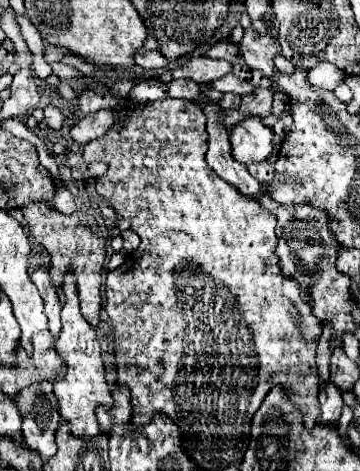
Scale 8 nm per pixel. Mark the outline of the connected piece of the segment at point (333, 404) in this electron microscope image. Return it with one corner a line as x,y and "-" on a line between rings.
328,380
326,384
322,384
318,400
320,400
320,404
322,404
320,422
324,422
324,424
330,424
332,420
338,422
340,412
342,412
342,404
344,404
344,402
342,402
342,392
340,392
340,388

